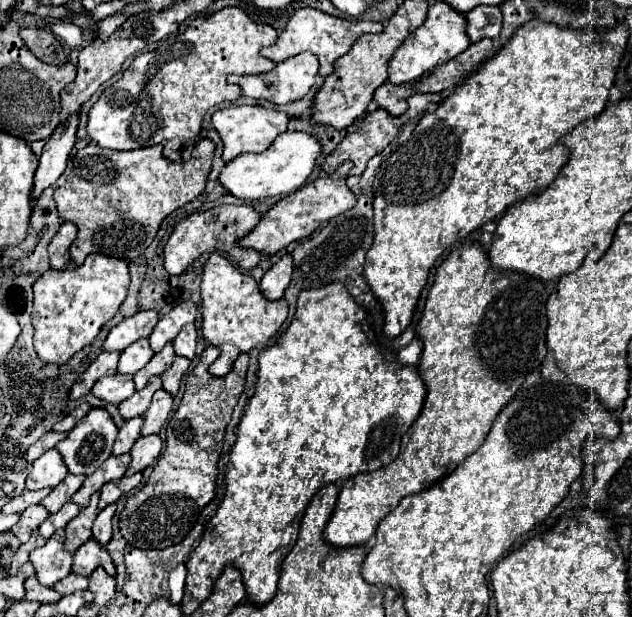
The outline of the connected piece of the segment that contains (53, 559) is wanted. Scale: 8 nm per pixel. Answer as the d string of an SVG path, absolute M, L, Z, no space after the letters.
M56 529L56 533L46 541L44 547L30 553L36 577L46 587L52 587L72 571L72 559L72 553L64 549L64 529Z

